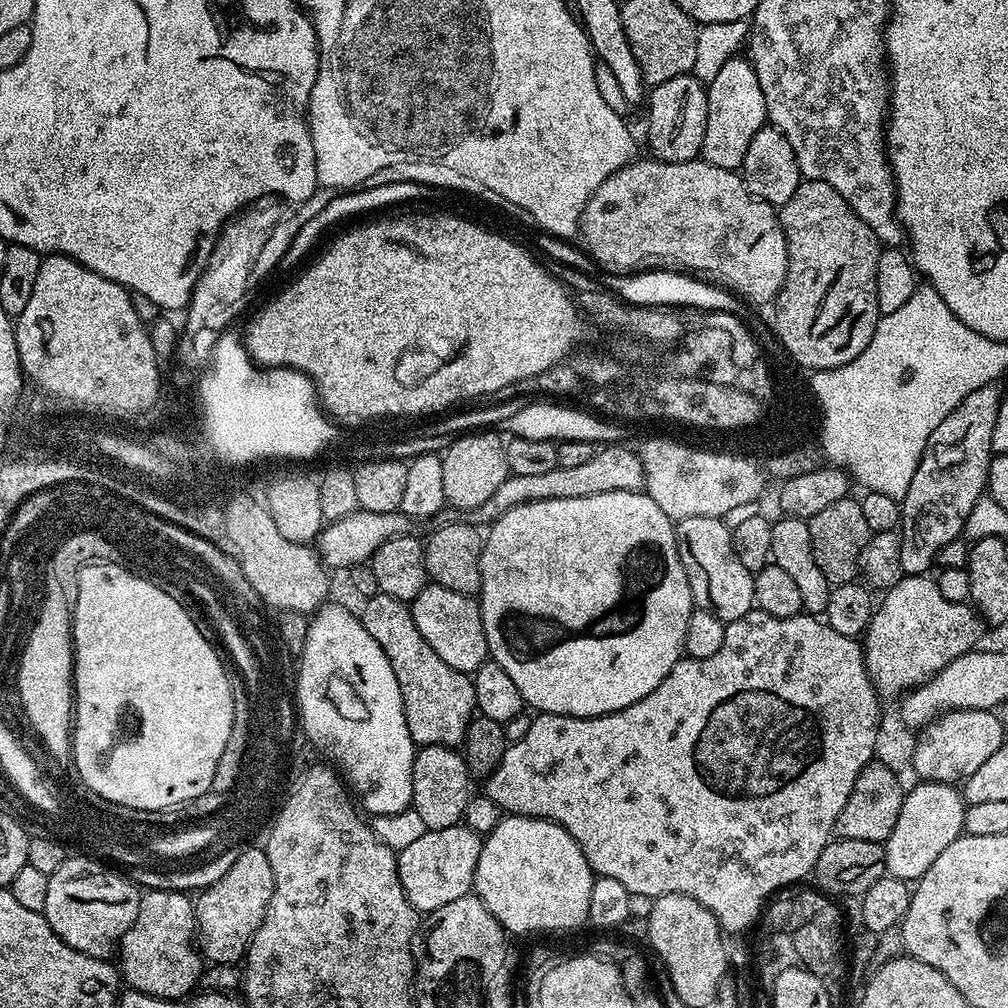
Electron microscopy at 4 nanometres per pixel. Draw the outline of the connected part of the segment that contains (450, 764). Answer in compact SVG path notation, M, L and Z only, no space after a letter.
M425 744L413 758L413 794L410 808L417 812L428 830L442 830L464 819L470 799L470 773L463 755L447 744Z

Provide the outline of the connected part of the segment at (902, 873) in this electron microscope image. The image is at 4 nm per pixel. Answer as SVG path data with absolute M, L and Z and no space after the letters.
M920 782L917 788L905 795L902 810L898 814L898 822L894 822L894 830L890 830L890 838L883 841L884 867L887 875L915 882L920 879L930 866L934 866L934 858L950 846L962 835L964 830L964 798L959 787L948 782Z

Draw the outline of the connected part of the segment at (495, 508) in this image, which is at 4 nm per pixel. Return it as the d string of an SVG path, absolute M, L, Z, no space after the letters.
M604 446L590 458L590 462L582 462L582 466L566 466L550 470L546 474L533 474L522 478L508 475L506 482L474 509L474 516L487 522L495 522L499 516L514 510L514 506L522 506L530 502L553 500L554 498L582 498L590 494L606 494L607 492L635 492L644 488L644 467L639 455L625 446Z

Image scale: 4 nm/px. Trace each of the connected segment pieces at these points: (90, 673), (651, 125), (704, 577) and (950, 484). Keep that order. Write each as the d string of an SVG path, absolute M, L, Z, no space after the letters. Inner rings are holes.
M116 562L88 564L81 568L80 573L78 574L78 586L76 587L74 611L72 614L72 639L74 641L74 698L80 704L80 736L78 738L78 743L75 744L71 750L80 756L80 771L77 774L80 776L81 780L89 782L90 788L94 790L94 794L100 795L102 798L108 799L112 803L118 803L124 807L136 808L139 811L146 811L149 813L175 809L177 807L175 804L187 805L192 800L203 797L205 793L208 792L212 786L212 779L214 778L214 766L218 766L218 758L222 754L222 750L230 738L233 716L238 709L237 701L234 699L234 692L232 696L232 684L228 681L228 672L224 669L224 664L220 661L219 654L212 649L211 642L200 633L199 626L192 621L192 618L194 619L193 613L191 611L188 613L179 603L181 603L181 601L177 599L177 597L164 593L158 586L137 575L135 572L129 571L128 568L121 566Z
M691 73L679 75L678 78L655 85L649 91L646 104L647 108L650 106L646 136L651 155L672 164L697 159L701 155L706 116L709 113L707 87Z
M718 516L686 518L679 521L675 529L676 549L688 575L695 607L710 610L725 622L737 620L753 611L756 603L754 573L746 570L738 554L734 554L732 530L724 525L723 519Z
M995 383L982 386L966 398L952 413L930 434L928 444L920 459L920 465L914 470L914 478L910 478L910 486L906 490L900 506L900 528L902 540L907 546L901 547L901 570L909 576L919 576L929 571L928 567L935 565L938 560L940 549L950 542L961 539L968 523L968 517L972 515L976 501L982 495L982 464L980 460L987 461L992 452L992 431L994 422L998 418L998 406L1000 405L1001 389L996 389Z

